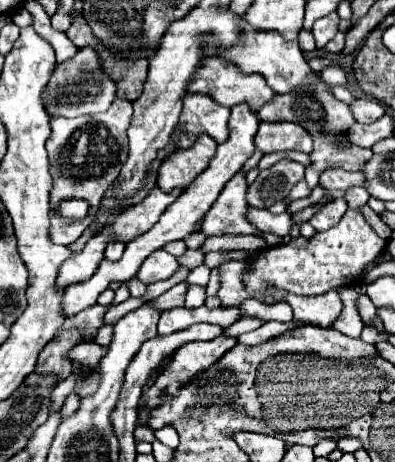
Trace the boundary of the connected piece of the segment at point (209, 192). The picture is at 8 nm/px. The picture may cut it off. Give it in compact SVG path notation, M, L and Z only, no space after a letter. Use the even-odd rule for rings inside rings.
M237 104L231 108L231 118L229 118L229 140L225 144L219 144L217 146L217 152L209 164L209 168L205 168L205 172L201 172L201 176L197 176L197 180L193 180L193 184L189 184L189 188L183 190L183 194L161 214L159 222L145 234L133 238L129 244L125 244L125 252L121 256L121 260L117 262L109 262L109 260L101 260L101 268L97 268L97 272L89 278L89 280L83 280L81 284L71 284L69 288L65 288L63 292L63 300L61 300L61 306L63 306L63 314L69 318L69 316L75 316L77 312L85 310L85 308L91 308L97 304L97 298L103 290L109 288L111 282L125 282L125 280L131 280L141 262L155 250L163 248L167 242L173 242L173 240L183 240L187 234L191 234L195 230L195 224L205 216L205 212L213 206L213 202L217 200L217 196L221 194L223 186L243 168L245 160L253 154L255 150L255 144L253 144L253 138L257 134L257 126L259 126L259 120L255 116L255 112L247 106L247 104Z

